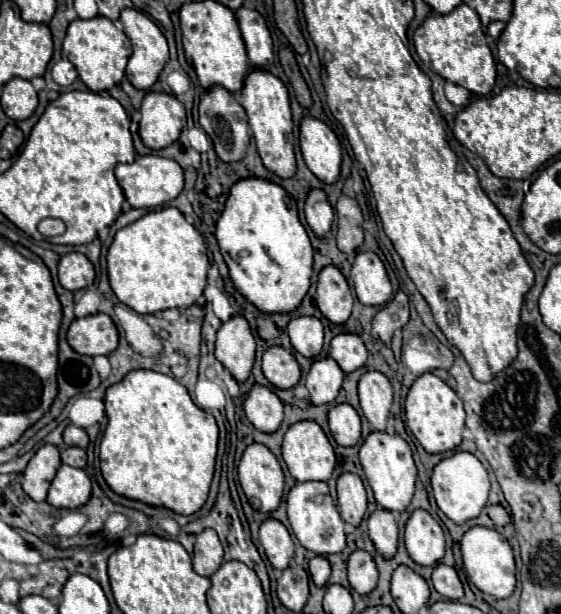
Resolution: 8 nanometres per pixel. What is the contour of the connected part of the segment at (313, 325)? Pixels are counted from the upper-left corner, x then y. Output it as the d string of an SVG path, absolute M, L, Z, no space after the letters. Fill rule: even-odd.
M297 317L287 327L291 345L303 357L315 359L323 349L323 325L315 317Z

